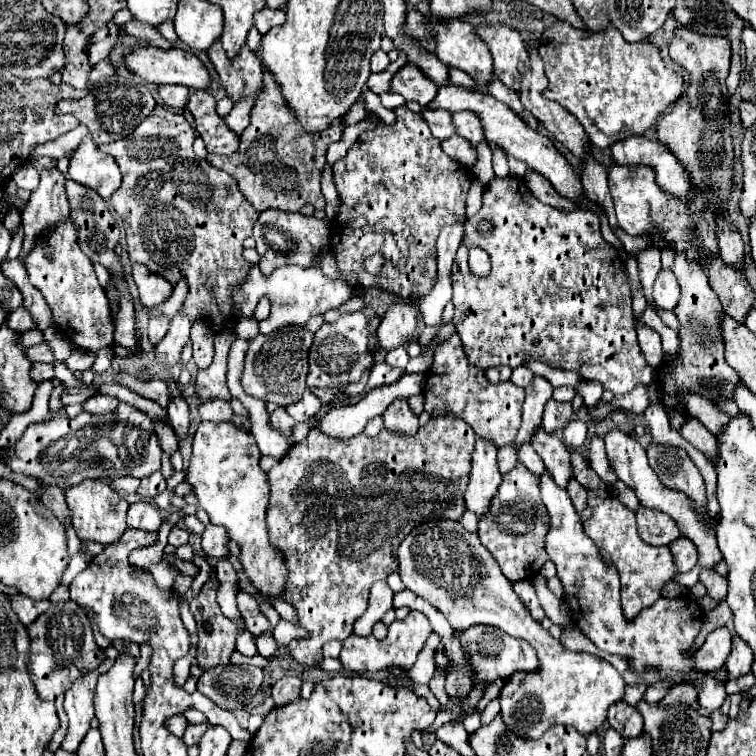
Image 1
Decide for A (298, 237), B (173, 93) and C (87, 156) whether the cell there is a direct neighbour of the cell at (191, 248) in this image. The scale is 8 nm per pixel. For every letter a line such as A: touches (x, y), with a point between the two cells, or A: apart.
A: touches (255, 223)
B: touches (168, 106)
C: touches (119, 170)

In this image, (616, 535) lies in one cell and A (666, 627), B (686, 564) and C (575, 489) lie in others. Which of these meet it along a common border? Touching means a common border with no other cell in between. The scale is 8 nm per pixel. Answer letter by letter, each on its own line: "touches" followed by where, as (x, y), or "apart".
A: touches (616, 574)
B: touches (672, 559)
C: touches (586, 497)

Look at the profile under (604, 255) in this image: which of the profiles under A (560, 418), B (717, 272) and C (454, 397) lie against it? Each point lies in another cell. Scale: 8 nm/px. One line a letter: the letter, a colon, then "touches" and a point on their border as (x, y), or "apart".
A: apart
B: apart
C: touches (467, 355)

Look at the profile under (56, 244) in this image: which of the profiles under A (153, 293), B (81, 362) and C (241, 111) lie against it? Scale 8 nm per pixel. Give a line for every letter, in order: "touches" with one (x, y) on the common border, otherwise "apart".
A: apart
B: touches (86, 351)
C: apart

